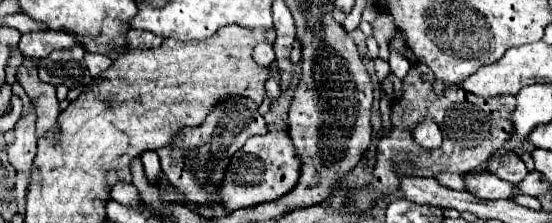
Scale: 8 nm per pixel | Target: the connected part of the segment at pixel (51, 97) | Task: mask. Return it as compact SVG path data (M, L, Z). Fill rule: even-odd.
M23 58L23 64L17 68L17 82L23 86L27 96L35 102L37 114L37 134L39 138L49 136L49 132L59 132L59 100L55 96L55 86L45 84L37 78L37 68L33 68L31 58Z

